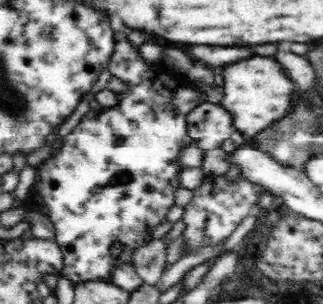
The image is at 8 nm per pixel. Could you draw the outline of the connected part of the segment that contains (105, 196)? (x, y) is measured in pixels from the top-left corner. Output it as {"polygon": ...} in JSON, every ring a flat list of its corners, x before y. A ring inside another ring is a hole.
{"polygon":[[121,28,121,30,115,30,115,46,114,54,110,56,110,62,107,65,107,69,113,75,119,78,125,87,123,92,117,93,117,100,115,106,102,107,96,111,90,109,80,120,79,124,66,136,62,136,60,139,60,147,51,152,50,157,42,160,35,169,34,184,32,185,29,193,34,190,41,200,42,207,45,208,46,215,49,217,51,224,55,226,55,233,52,240,55,241,61,249,64,266,62,268,62,277,66,278,74,287,83,284,83,282,106,282,111,284,113,280,113,270,117,270,123,266,123,264,133,265,133,258,135,254,147,246,151,242,151,231,153,228,157,228,159,225,163,225,167,218,167,214,171,212,171,208,175,206,175,192,181,188,181,181,179,181,179,174,184,169,181,163,181,152,185,148,189,148,191,144,194,144,193,137,189,135,187,130,187,114,191,114,195,108,205,104,207,101,207,95,203,91,203,86,199,86,198,82,179,82,177,78,185,80,185,77,180,77,175,74,175,81,179,83,180,89,153,90,153,80,157,80,157,72,161,72,161,68,153,68,145,58,141,58,141,52,139,48,131,46,129,44,129,38,127,38,127,28],[113,242,121,242,123,246,123,253,119,258,115,259,109,253,109,246]]}

